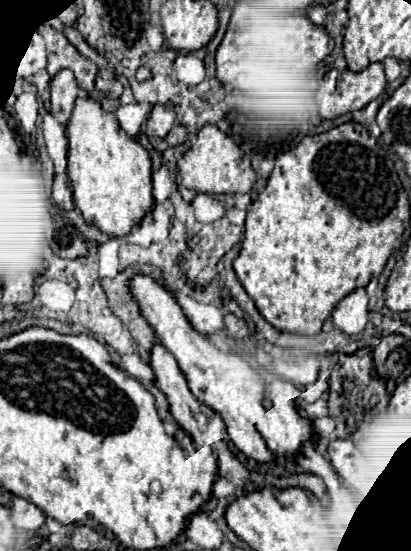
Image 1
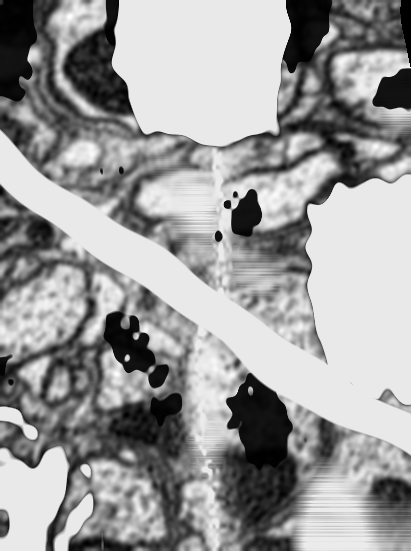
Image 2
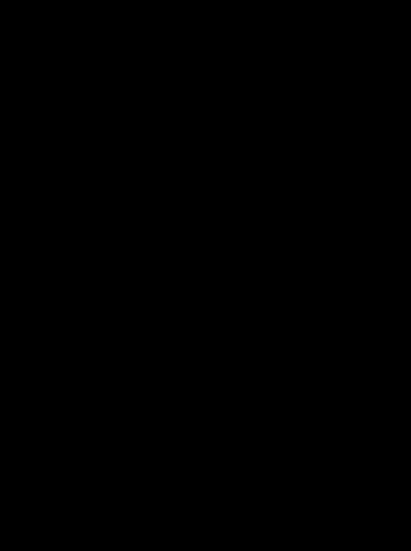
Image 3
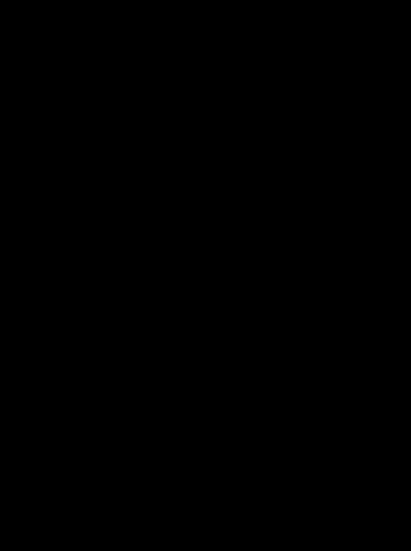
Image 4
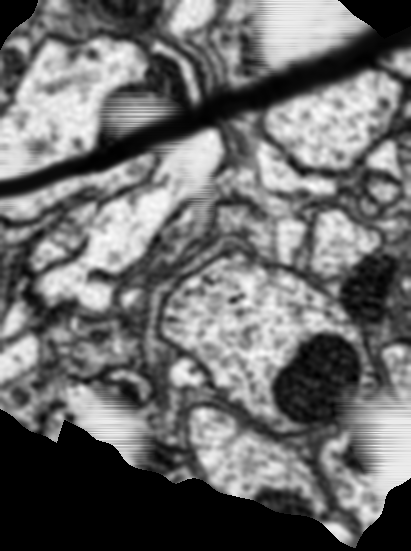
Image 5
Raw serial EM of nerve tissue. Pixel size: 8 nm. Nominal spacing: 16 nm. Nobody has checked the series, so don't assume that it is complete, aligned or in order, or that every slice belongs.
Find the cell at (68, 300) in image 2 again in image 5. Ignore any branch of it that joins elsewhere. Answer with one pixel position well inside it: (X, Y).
(329, 122)

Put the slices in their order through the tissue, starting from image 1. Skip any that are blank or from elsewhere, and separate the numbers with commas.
1, 5, 2

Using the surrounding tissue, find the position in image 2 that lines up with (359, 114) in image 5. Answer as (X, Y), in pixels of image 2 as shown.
(22, 334)

